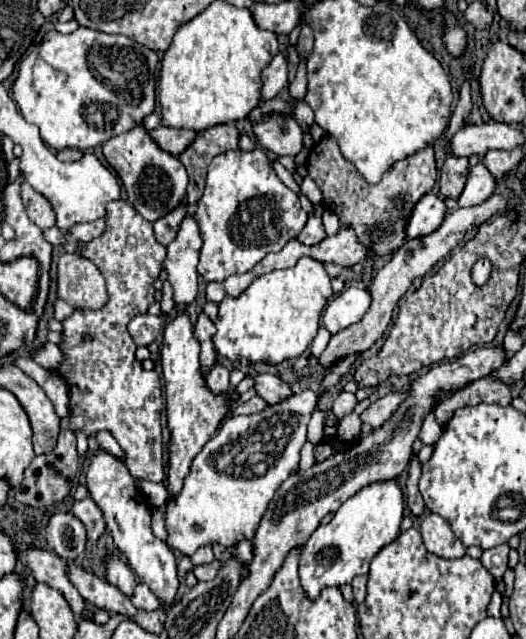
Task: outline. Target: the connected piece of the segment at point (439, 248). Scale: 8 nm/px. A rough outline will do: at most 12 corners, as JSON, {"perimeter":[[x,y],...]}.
{"perimeter":[[507,196],[453,210],[377,272],[363,320],[337,332],[317,364],[361,354],[383,336],[395,304]]}

